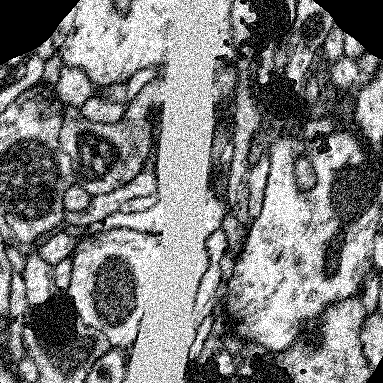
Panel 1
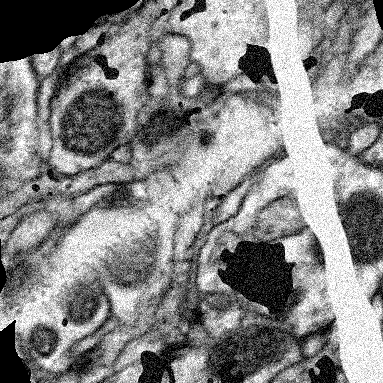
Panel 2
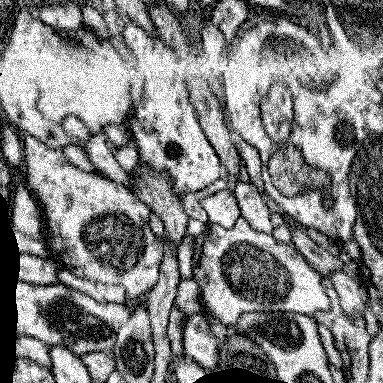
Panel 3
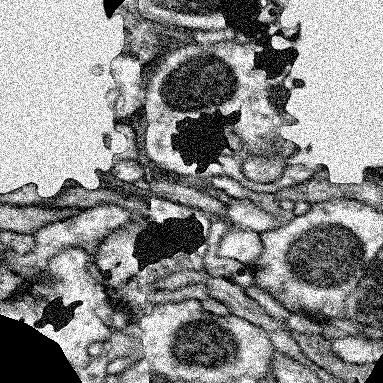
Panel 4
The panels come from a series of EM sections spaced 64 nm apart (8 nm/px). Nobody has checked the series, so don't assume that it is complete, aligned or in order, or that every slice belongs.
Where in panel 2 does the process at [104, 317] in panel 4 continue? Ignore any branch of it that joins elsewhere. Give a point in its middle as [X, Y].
[156, 80]

